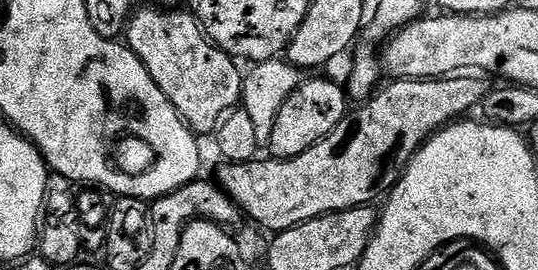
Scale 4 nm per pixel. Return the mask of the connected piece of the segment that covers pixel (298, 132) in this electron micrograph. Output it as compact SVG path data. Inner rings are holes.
M324 75L313 77L316 77L313 81L301 80L297 89L282 103L281 110L274 119L274 129L266 149L267 152L272 152L269 154L275 160L281 161L302 155L302 151L314 147L330 136L350 112L350 98L345 86L329 80Z

